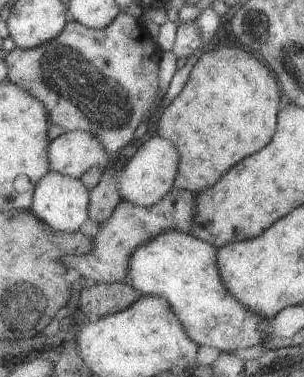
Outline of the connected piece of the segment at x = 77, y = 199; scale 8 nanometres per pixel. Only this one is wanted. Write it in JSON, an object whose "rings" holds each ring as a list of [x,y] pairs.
{"rings":[[[51,170],[36,187],[32,210],[51,227],[62,232],[78,232],[81,225],[90,219],[90,189],[82,179]]]}

